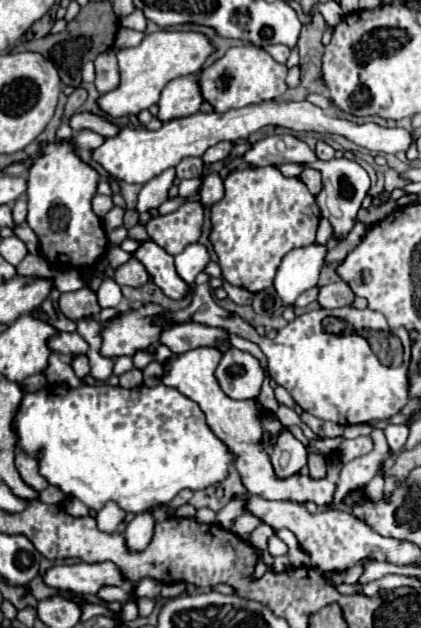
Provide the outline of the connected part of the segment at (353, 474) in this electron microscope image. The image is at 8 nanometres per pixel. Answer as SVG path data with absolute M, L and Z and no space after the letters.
M379 428L373 430L371 432L371 440L373 440L375 448L369 454L365 454L361 458L355 458L355 460L351 460L347 464L343 464L341 474L339 474L339 482L337 482L337 490L335 490L335 496L333 496L333 504L338 505L341 502L341 498L347 492L365 488L367 482L379 470L379 466L391 456L391 448L385 442L383 430L379 430Z

